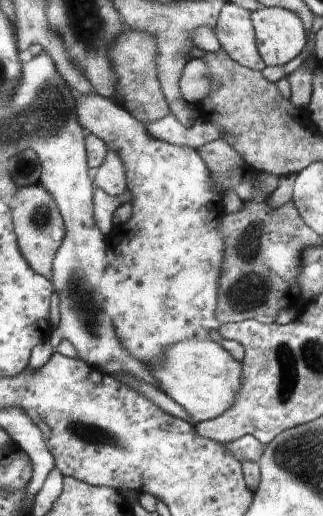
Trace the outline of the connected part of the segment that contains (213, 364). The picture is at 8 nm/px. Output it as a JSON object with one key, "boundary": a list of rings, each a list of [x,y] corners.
{"boundary":[[[212,339],[206,340],[186,340],[178,344],[172,344],[165,350],[163,360],[156,366],[148,366],[149,372],[157,379],[161,385],[160,391],[174,399],[178,405],[184,409],[194,419],[194,423],[202,421],[212,421],[218,416],[222,416],[228,408],[235,405],[237,392],[243,385],[243,363],[237,360],[227,349],[224,349],[218,342]]]}

